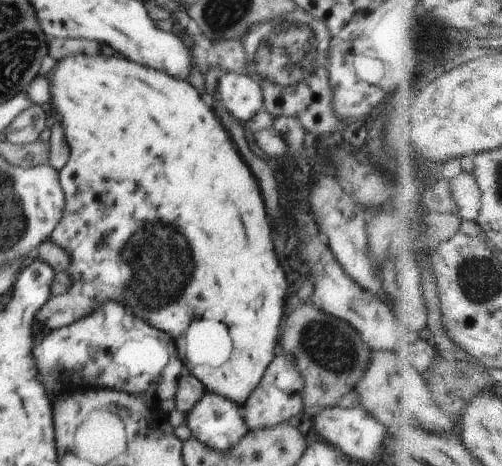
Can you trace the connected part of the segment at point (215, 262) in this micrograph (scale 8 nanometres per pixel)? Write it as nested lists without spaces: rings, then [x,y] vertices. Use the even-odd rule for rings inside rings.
[[[119,56],[64,57],[63,60],[56,62],[48,75],[51,84],[53,84],[51,98],[53,106],[56,108],[54,112],[60,116],[64,135],[70,148],[69,160],[58,172],[65,195],[63,216],[49,238],[63,247],[70,256],[68,273],[71,277],[71,286],[67,292],[47,299],[37,314],[39,324],[45,326],[47,330],[61,328],[61,326],[73,324],[75,320],[78,321],[90,315],[106,301],[115,301],[126,305],[139,318],[145,319],[153,328],[167,333],[175,340],[179,358],[185,368],[204,384],[206,390],[227,397],[242,406],[243,403],[246,403],[247,397],[255,390],[255,386],[259,384],[269,362],[273,360],[273,350],[275,350],[275,344],[279,338],[279,324],[283,320],[285,290],[287,290],[287,280],[285,280],[281,264],[277,262],[277,254],[273,248],[271,224],[267,220],[263,198],[261,198],[261,192],[257,190],[257,182],[255,182],[253,174],[249,172],[247,164],[239,158],[237,150],[233,150],[233,144],[231,144],[223,124],[215,116],[215,112],[201,100],[201,96],[189,82],[171,78],[165,72],[143,68],[141,64],[135,64],[135,62],[131,62],[127,58],[119,58]],[[163,222],[175,224],[187,238],[171,236],[171,232],[167,232],[167,228],[171,228],[171,224],[163,224]],[[191,254],[195,260],[193,276],[191,276]]]

